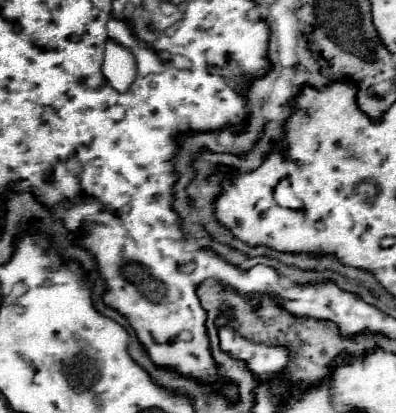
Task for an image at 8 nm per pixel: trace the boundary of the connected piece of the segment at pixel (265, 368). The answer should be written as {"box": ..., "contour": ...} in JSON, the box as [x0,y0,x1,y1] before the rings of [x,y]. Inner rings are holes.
{"box":[216,321,288,379],"contour":[[[216,321],[220,327],[220,345],[232,357],[244,359],[248,367],[262,379],[276,377],[288,362],[288,352],[284,347],[270,347],[253,340],[242,339],[232,329],[224,329],[224,321]]]}

